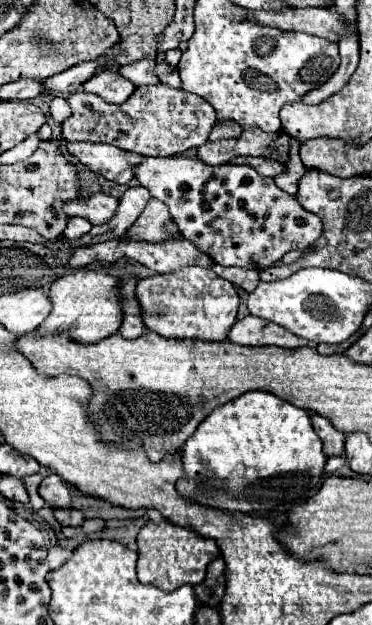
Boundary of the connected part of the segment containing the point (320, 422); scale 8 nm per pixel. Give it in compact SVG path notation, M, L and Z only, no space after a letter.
M311 414L311 422L315 432L319 434L321 442L323 442L323 452L327 456L335 456L335 454L343 454L343 444L345 444L345 434L339 432L327 418L319 416L319 414Z

